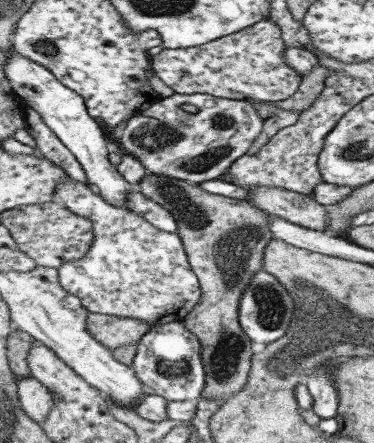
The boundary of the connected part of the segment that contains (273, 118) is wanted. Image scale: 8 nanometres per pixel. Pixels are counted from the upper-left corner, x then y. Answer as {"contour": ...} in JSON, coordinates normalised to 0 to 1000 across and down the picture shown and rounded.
{"contour":[[[668,228],[687,257],[703,269],[703,289],[693,307],[666,330],[660,348],[693,348],[719,316],[719,309],[735,307],[746,293],[781,282],[797,273],[797,260],[789,251],[757,248],[735,237],[711,235],[711,228]]]}

